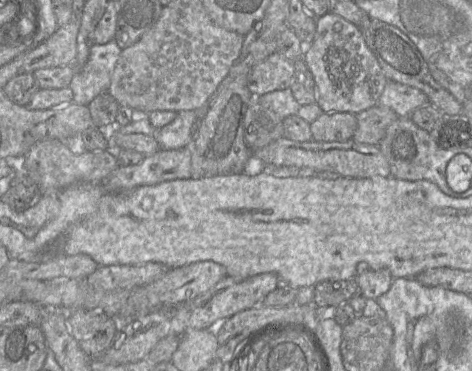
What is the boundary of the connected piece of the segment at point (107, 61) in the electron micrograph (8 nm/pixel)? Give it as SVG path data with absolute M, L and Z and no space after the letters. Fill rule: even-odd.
M114 40L91 45L86 63L76 69L69 85L73 92L73 103L88 106L95 97L108 91L121 51Z

